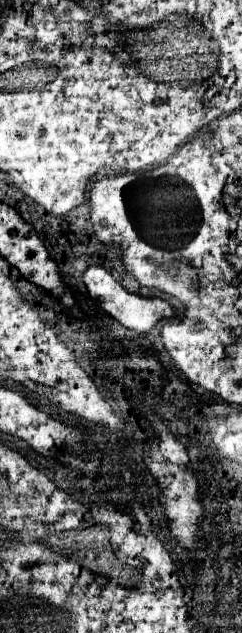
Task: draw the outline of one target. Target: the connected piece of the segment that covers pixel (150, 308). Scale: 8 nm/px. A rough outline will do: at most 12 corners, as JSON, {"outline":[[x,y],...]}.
{"outline":[[91,266],[89,296],[117,322],[151,332],[175,310],[161,298],[127,292],[105,268]]}

